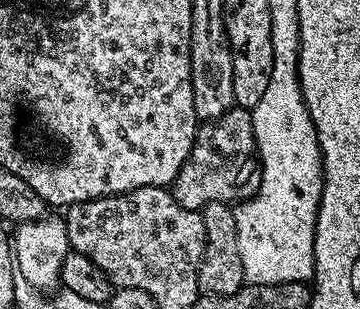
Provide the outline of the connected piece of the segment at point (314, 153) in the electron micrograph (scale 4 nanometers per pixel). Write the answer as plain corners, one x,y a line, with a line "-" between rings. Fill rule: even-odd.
263,97
251,110
253,114
253,138
257,141
256,156
259,158
257,194
250,201
233,209
239,259
243,259
245,280
251,285
278,285
292,281
308,282
314,276
313,244
317,235
317,213
325,190
325,166
321,142
317,140
317,126
305,121
305,113
297,113
301,121
285,121
289,113
281,109
281,97

